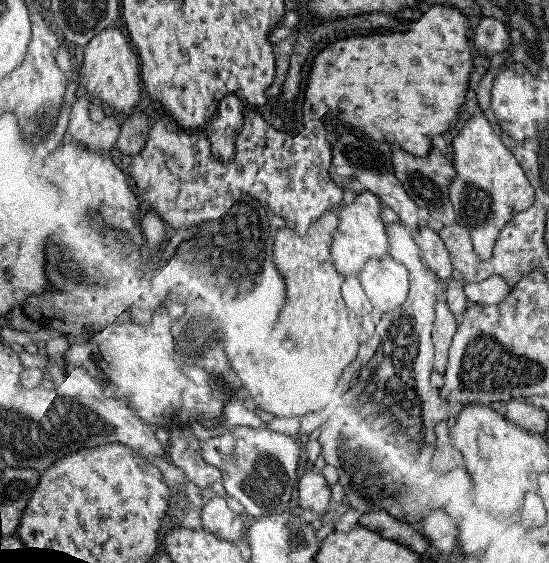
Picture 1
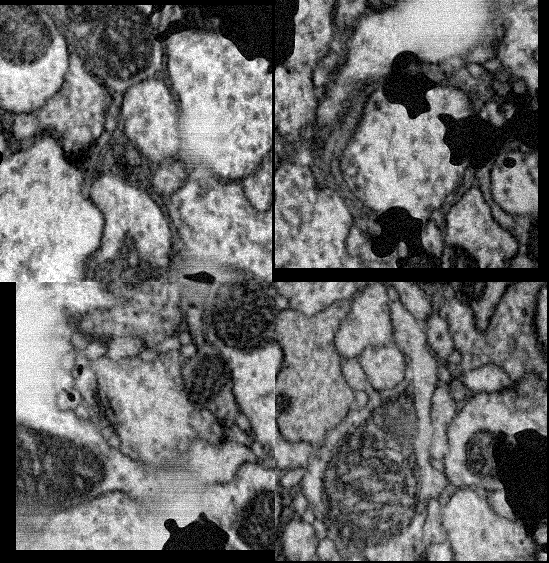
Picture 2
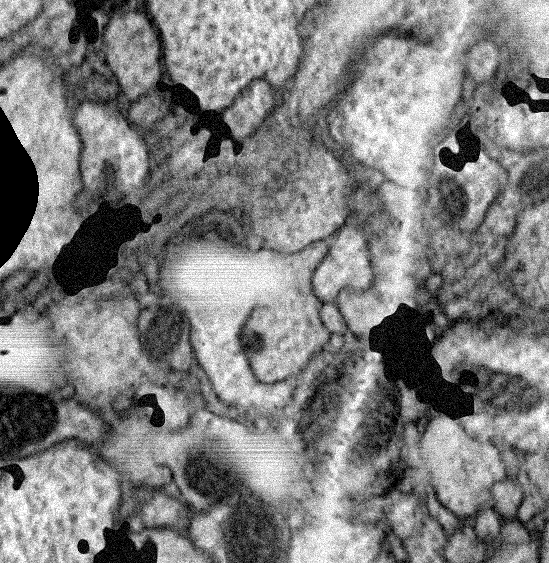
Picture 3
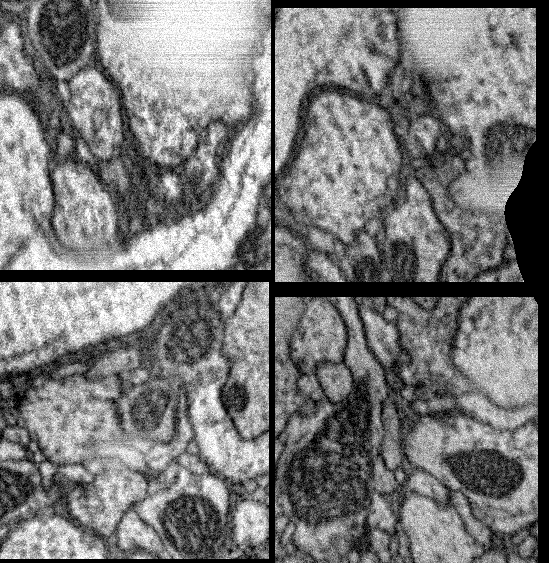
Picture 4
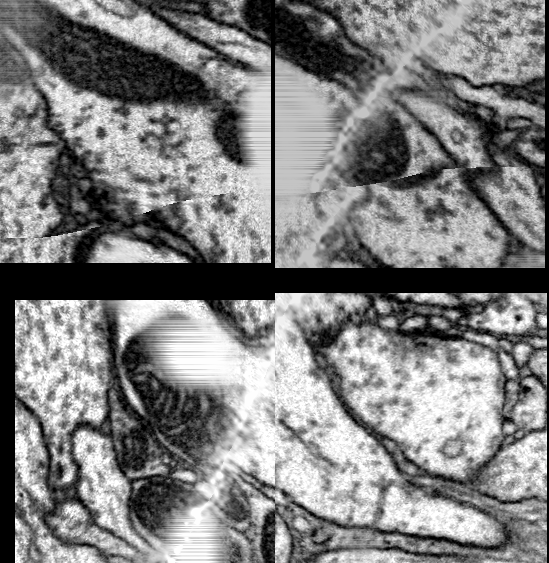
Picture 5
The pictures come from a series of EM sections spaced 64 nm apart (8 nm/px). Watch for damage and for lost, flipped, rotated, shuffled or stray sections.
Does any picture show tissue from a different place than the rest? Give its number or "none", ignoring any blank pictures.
5

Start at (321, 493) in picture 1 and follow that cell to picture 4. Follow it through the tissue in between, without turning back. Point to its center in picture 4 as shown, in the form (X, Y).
(253, 525)

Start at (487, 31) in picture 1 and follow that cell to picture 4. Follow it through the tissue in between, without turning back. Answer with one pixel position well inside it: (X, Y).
(424, 130)

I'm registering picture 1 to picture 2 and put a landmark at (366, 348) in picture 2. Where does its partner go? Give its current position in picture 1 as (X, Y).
(366, 266)

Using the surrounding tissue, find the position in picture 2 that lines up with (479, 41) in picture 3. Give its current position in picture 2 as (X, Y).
(487, 106)

